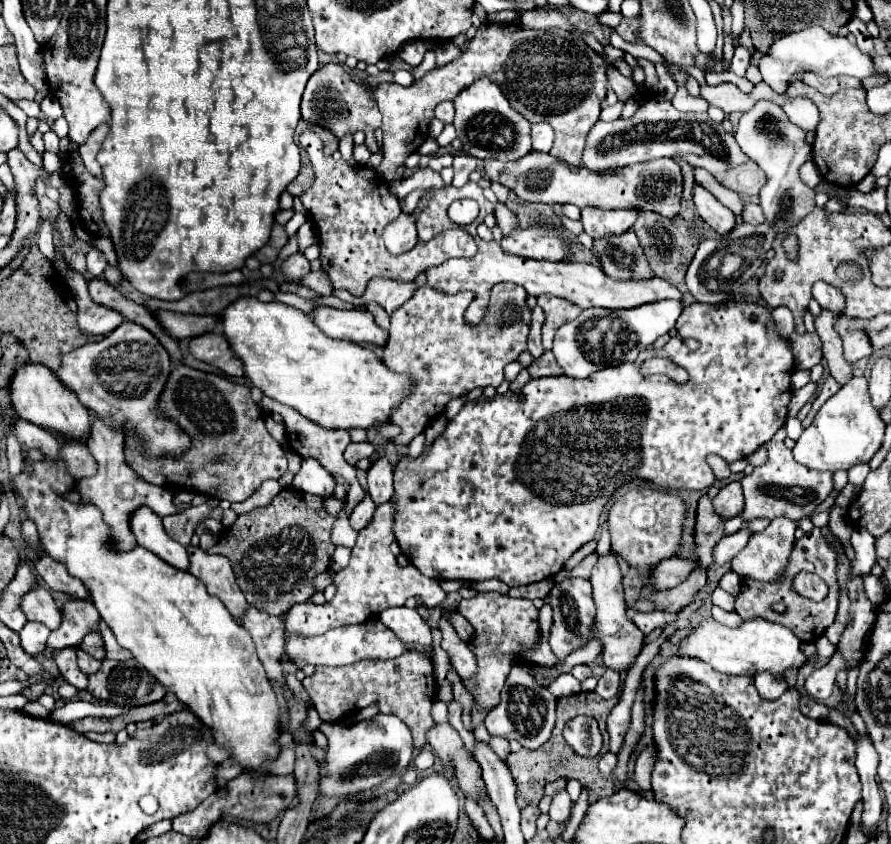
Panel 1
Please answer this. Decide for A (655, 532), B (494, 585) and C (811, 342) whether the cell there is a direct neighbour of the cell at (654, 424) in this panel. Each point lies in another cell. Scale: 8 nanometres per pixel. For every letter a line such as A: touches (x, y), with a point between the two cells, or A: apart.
A: touches (659, 488)
B: touches (493, 578)
C: touches (792, 352)

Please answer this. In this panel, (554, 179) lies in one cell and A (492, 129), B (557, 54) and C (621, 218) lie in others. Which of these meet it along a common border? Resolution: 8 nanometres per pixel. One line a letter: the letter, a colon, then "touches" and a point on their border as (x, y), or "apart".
A: touches (508, 160)
B: touches (563, 161)
C: touches (610, 208)

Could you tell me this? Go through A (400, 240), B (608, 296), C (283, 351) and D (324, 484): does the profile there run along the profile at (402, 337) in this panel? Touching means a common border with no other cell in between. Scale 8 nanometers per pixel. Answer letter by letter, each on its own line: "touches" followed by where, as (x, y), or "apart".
A: apart
B: touches (489, 302)
C: touches (397, 373)
D: apart

